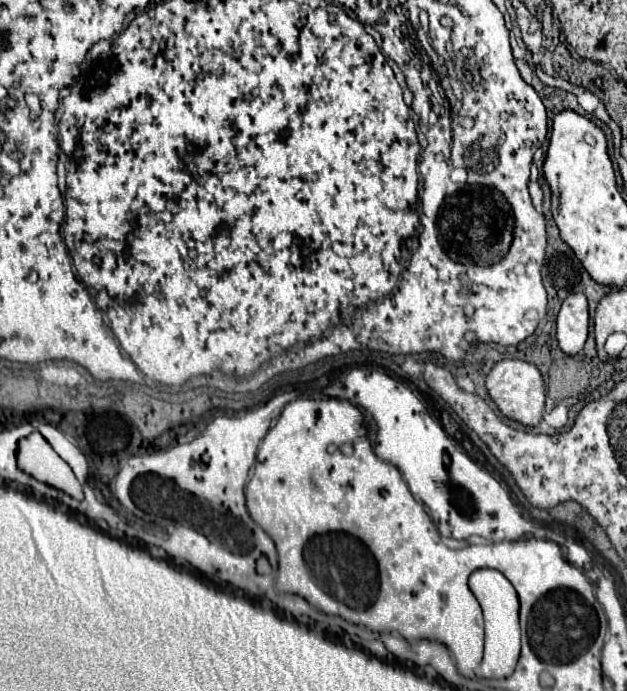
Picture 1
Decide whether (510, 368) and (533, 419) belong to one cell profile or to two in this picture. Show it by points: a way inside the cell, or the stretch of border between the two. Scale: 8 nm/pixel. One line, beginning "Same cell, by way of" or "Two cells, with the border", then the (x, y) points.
Same cell, by way of (521, 397)

